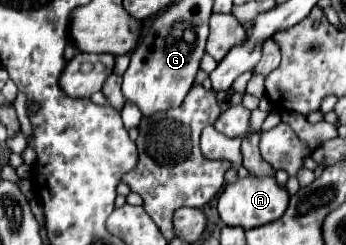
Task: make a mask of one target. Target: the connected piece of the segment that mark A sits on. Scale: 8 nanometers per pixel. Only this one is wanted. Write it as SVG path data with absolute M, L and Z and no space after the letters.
M245 177L225 187L225 191L219 197L217 209L225 225L251 229L251 227L261 227L265 223L279 219L285 213L287 205L289 205L289 193L285 187L277 185L275 177Z

